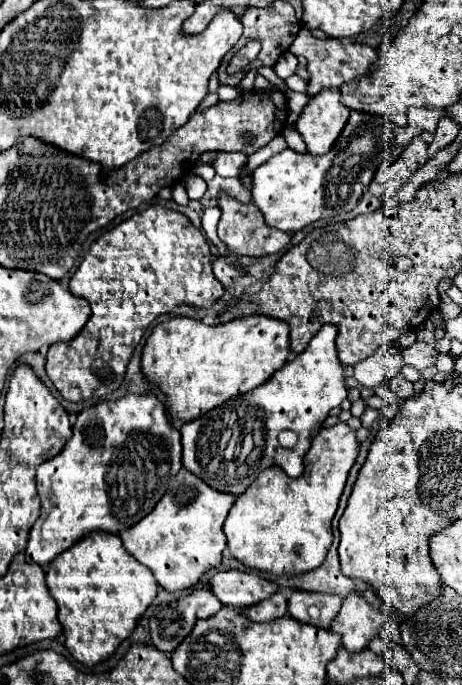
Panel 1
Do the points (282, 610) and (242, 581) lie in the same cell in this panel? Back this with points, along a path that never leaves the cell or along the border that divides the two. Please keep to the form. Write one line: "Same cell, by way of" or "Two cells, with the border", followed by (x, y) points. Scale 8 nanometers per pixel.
Two cells, with the border (243, 612), (245, 609), (251, 609), (251, 607), (258, 604), (258, 602), (263, 602), (264, 600), (266, 600), (266, 598), (273, 596), (278, 591)

